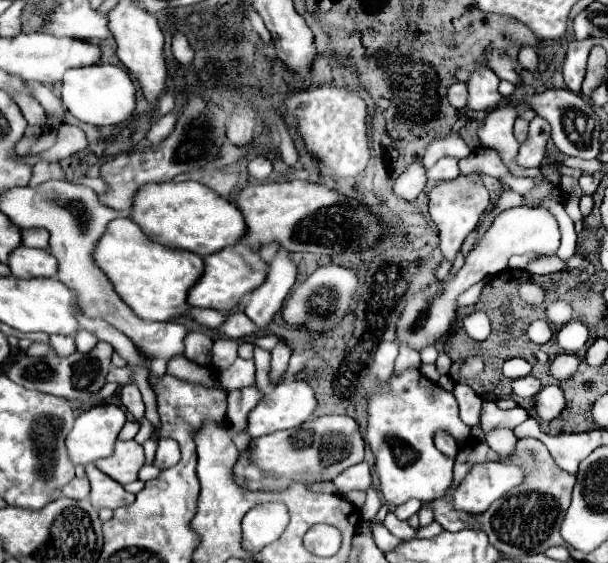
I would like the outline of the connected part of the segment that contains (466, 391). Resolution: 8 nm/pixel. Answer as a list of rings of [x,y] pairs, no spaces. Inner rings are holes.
[[[463,383],[455,385],[453,395],[459,403],[459,413],[461,413],[463,423],[467,423],[469,427],[475,427],[479,423],[479,413],[481,413],[481,403],[483,403],[481,397],[469,385],[463,385]]]

